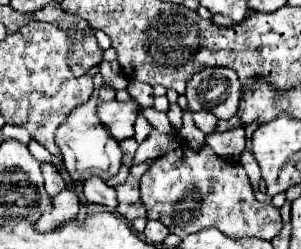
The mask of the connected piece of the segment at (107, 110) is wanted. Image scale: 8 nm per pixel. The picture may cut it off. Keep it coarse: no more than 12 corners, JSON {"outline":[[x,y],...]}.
{"outline":[[135,101],[97,105],[111,137],[133,137],[139,105]]}

